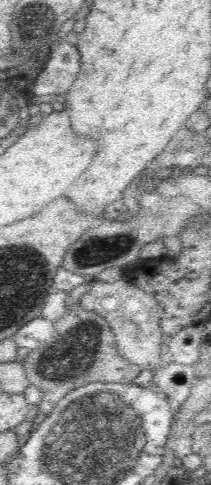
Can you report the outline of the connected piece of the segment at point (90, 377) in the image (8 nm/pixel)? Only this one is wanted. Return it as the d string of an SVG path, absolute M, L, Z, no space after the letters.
M79 302L66 307L64 317L58 320L54 340L46 349L29 351L22 363L30 384L43 393L35 411L41 415L49 415L57 403L73 389L93 383L93 381L133 384L143 368L129 364L121 355L116 345L109 322L94 311L83 309Z

